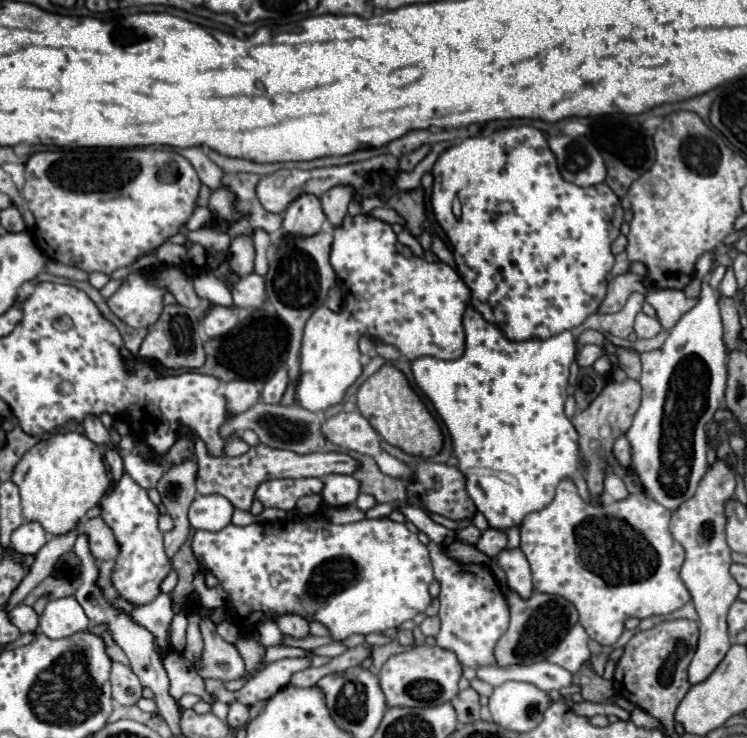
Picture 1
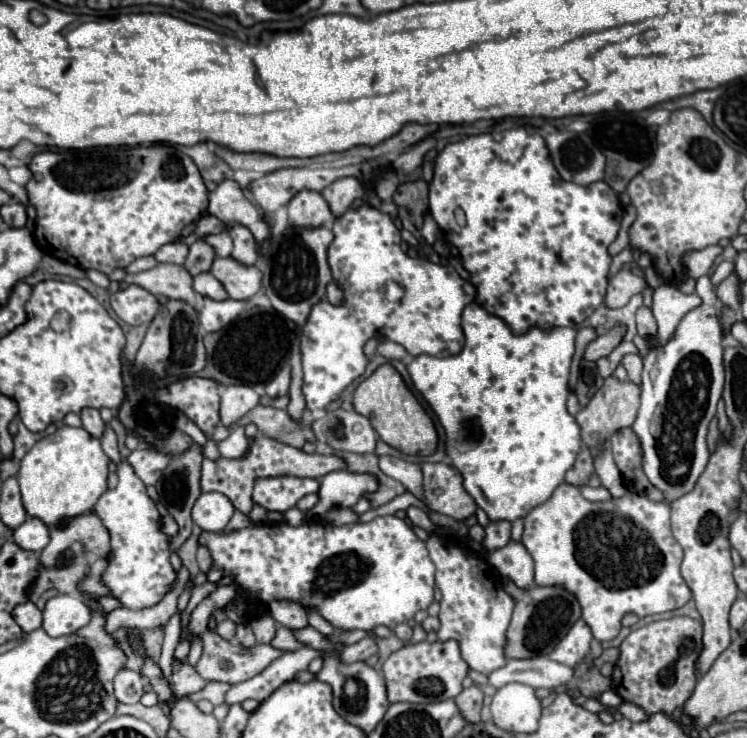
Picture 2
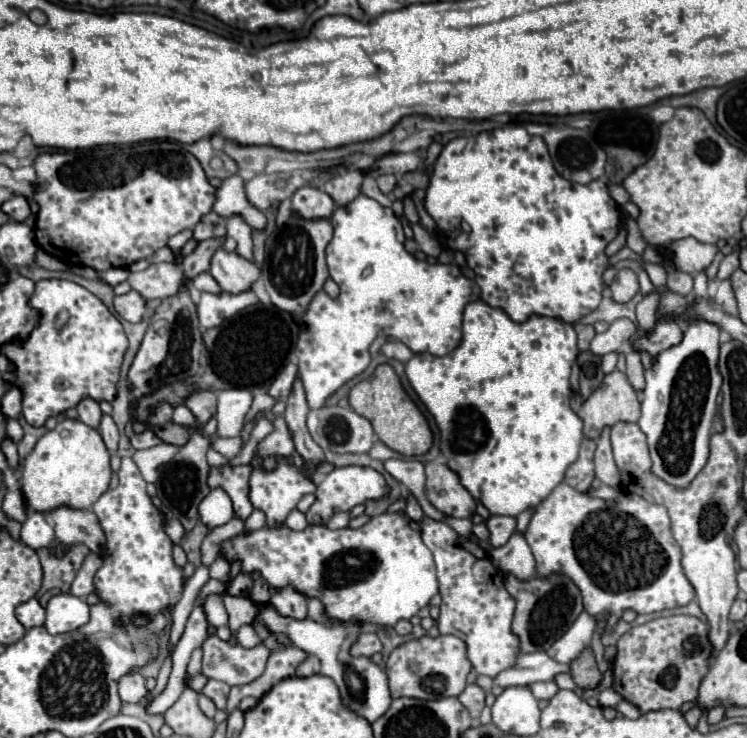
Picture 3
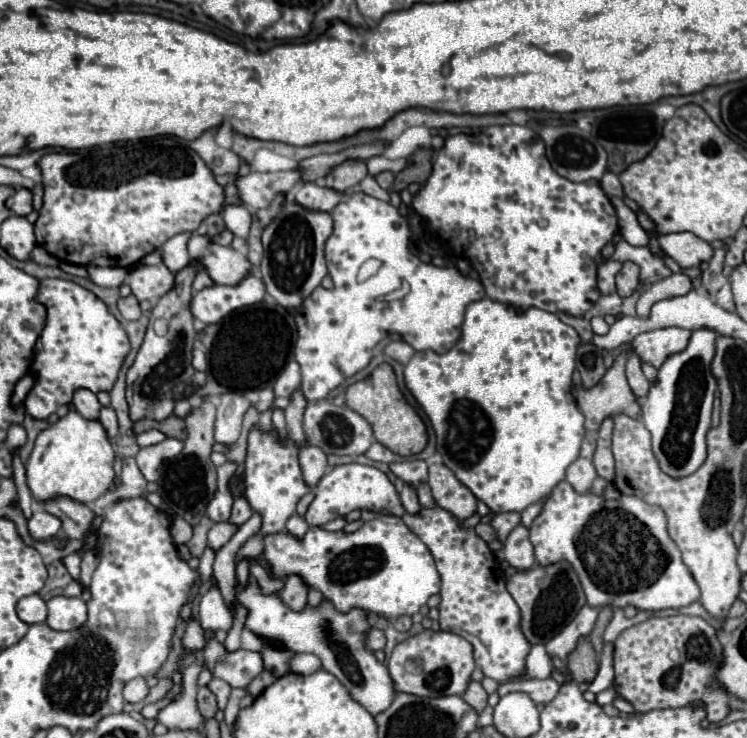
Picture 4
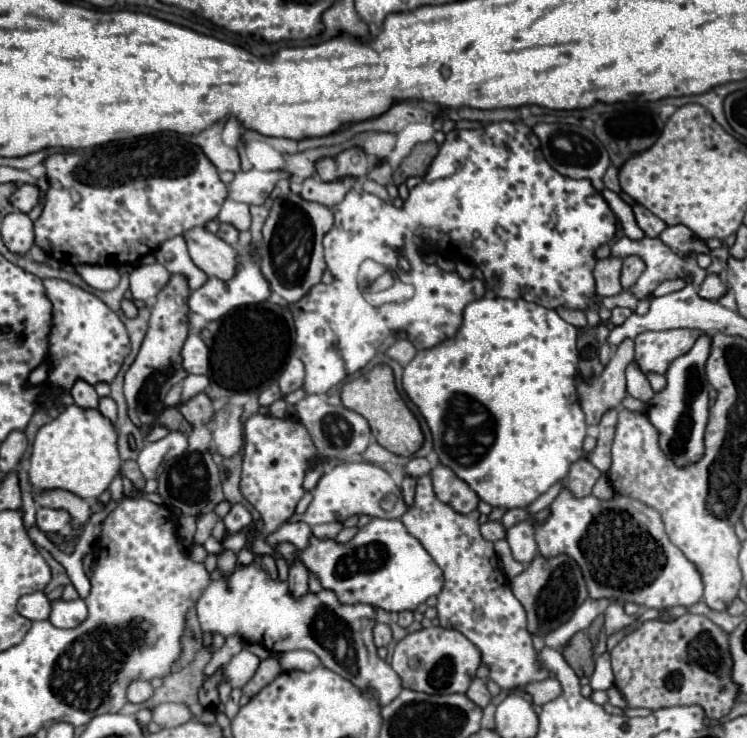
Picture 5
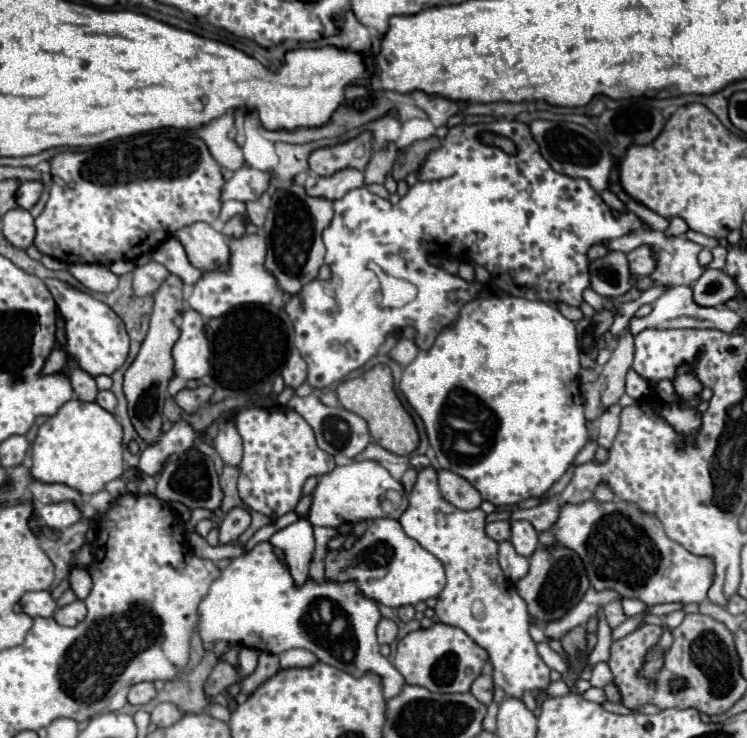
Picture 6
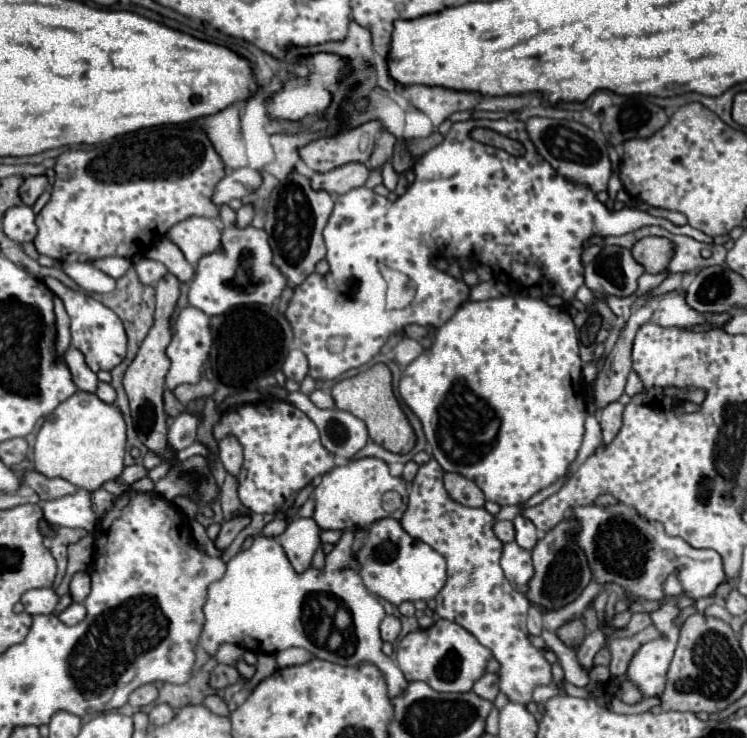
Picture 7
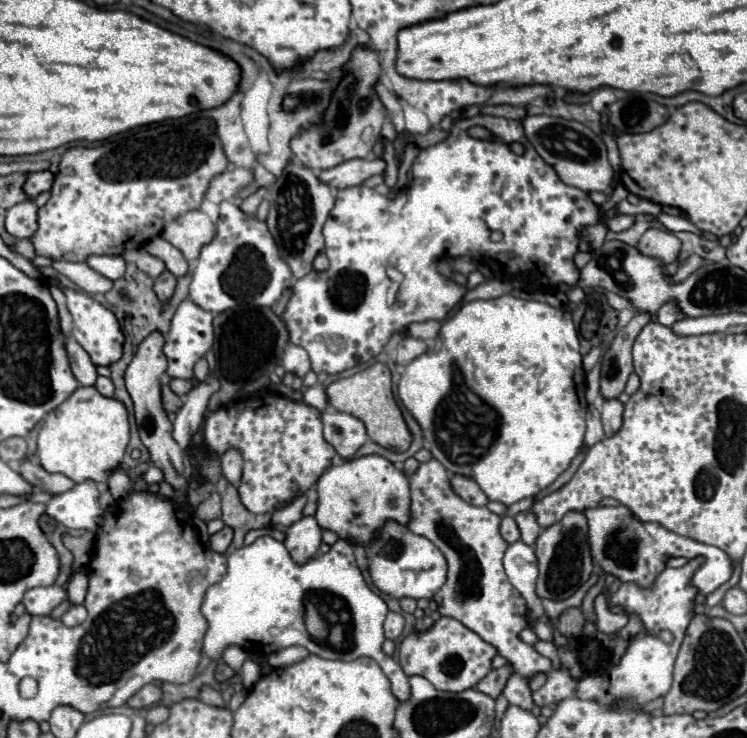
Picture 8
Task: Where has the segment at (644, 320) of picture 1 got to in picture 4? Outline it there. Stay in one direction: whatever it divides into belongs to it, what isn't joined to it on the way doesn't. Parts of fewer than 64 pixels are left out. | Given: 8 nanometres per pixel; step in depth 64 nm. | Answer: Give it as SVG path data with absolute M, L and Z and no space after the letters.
M672 274L656 284L652 284L650 290L646 290L640 300L638 300L638 306L636 306L636 312L638 316L648 316L650 314L650 308L654 302L658 300L664 300L664 298L670 298L670 296L680 296L680 294L686 294L688 290L692 288L692 282L688 276L684 274Z

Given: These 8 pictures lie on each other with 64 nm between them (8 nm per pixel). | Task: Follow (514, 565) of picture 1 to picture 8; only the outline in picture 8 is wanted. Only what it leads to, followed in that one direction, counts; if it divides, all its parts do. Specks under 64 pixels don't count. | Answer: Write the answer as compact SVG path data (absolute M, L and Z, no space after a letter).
M520 512L520 514L516 514L514 516L516 518L516 522L518 522L518 528L520 528L520 532L522 532L522 542L526 542L526 544L534 544L536 542L536 538L538 538L538 534L540 534L540 524L536 522L536 516L534 516L534 512Z

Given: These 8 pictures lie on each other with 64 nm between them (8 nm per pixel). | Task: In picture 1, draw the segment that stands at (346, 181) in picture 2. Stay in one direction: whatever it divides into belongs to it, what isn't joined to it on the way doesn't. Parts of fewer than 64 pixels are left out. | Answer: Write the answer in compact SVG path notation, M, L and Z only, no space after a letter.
M334 186L330 190L326 190L322 196L320 196L320 202L322 202L322 208L326 212L326 216L330 218L332 226L340 226L344 216L346 216L346 210L348 210L348 204L350 200L356 196L354 188L350 186Z

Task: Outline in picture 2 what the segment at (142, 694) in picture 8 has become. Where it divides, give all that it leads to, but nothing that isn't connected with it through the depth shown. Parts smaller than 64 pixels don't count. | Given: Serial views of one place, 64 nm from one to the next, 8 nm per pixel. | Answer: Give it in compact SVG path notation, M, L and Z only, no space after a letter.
M124 668L114 678L114 690L116 690L118 702L136 704L144 694L144 678L138 672Z

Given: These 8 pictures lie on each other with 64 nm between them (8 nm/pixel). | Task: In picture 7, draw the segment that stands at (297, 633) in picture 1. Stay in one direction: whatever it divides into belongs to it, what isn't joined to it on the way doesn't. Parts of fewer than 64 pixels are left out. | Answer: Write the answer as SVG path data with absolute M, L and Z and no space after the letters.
M296 518L286 526L284 534L278 536L278 542L282 544L294 570L304 572L310 566L316 548L320 546L320 528L310 518Z

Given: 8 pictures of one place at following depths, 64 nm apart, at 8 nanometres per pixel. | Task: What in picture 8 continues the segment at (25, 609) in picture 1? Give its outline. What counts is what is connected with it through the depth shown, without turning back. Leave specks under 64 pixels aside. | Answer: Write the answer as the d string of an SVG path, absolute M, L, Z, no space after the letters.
M44 586L44 588L32 588L24 594L22 604L26 606L26 612L30 616L46 616L50 614L62 600L68 598L68 592L64 586Z

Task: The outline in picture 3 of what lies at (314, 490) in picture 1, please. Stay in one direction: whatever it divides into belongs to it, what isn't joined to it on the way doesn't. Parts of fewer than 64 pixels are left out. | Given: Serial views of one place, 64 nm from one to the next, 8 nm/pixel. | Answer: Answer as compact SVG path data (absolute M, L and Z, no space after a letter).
M278 458L276 460L276 468L274 470L264 470L262 464L258 464L258 460L254 460L254 470L252 470L252 478L250 478L250 502L256 510L262 510L266 514L266 526L268 528L280 528L284 526L286 516L296 508L298 500L304 494L310 494L316 490L314 482L310 478L306 478L292 460L286 458Z

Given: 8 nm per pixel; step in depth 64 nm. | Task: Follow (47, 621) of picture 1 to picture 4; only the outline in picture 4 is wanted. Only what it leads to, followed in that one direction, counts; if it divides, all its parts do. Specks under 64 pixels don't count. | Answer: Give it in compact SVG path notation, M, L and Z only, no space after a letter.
M56 596L48 600L46 624L54 630L74 630L86 622L86 602L82 598Z

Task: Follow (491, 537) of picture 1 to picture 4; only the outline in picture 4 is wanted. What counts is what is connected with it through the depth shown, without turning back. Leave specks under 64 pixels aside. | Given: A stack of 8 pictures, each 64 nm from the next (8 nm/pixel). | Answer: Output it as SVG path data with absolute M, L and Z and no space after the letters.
M502 512L496 514L492 520L492 526L496 528L500 540L504 540L510 534L510 530L516 528L518 524L520 524L520 512Z

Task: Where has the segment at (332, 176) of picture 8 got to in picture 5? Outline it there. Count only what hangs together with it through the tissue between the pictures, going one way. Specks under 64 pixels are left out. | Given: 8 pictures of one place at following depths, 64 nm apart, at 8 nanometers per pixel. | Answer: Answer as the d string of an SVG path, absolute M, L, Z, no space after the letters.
M346 176L342 180L334 180L334 182L324 182L324 180L316 180L316 178L306 178L302 182L302 190L300 190L300 196L304 200L310 200L310 202L318 202L318 204L324 204L324 206L334 206L338 204L346 192L350 188L354 188L358 184L358 178L354 176Z

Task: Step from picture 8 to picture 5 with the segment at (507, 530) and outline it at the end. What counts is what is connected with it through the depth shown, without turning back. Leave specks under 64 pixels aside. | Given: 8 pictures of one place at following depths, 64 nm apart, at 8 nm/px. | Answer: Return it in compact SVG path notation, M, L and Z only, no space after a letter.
M486 522L486 524L482 524L480 532L490 542L496 542L496 540L500 540L500 538L506 536L506 528L502 526L502 522Z

